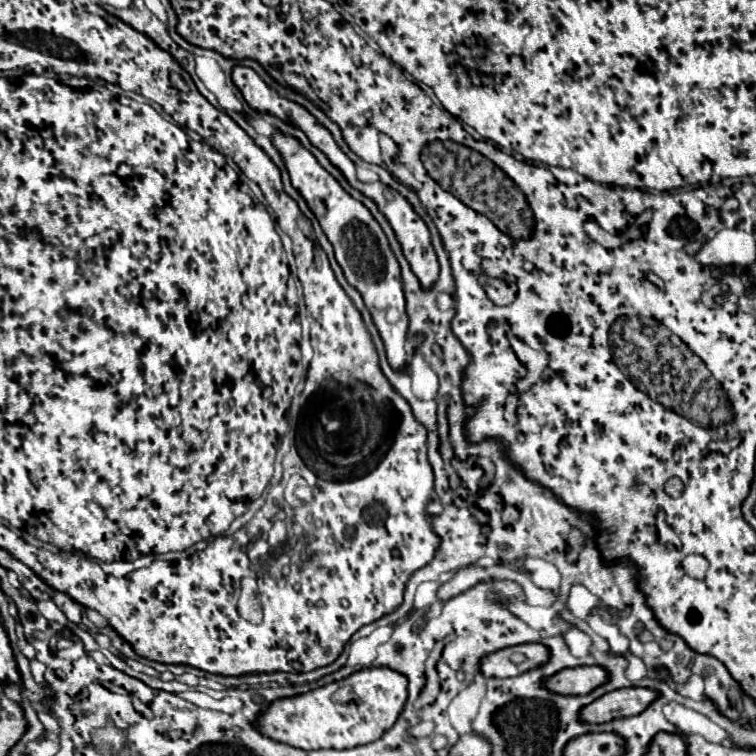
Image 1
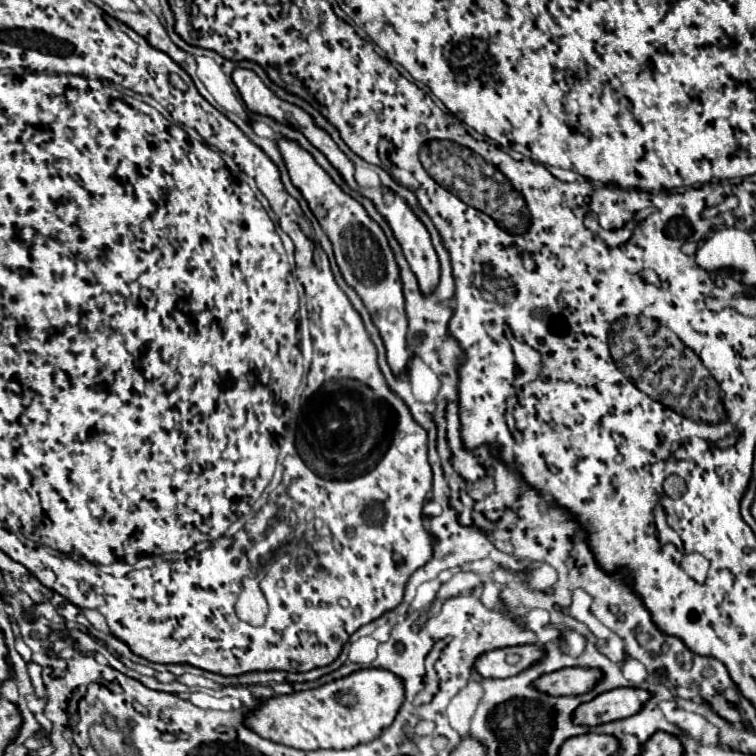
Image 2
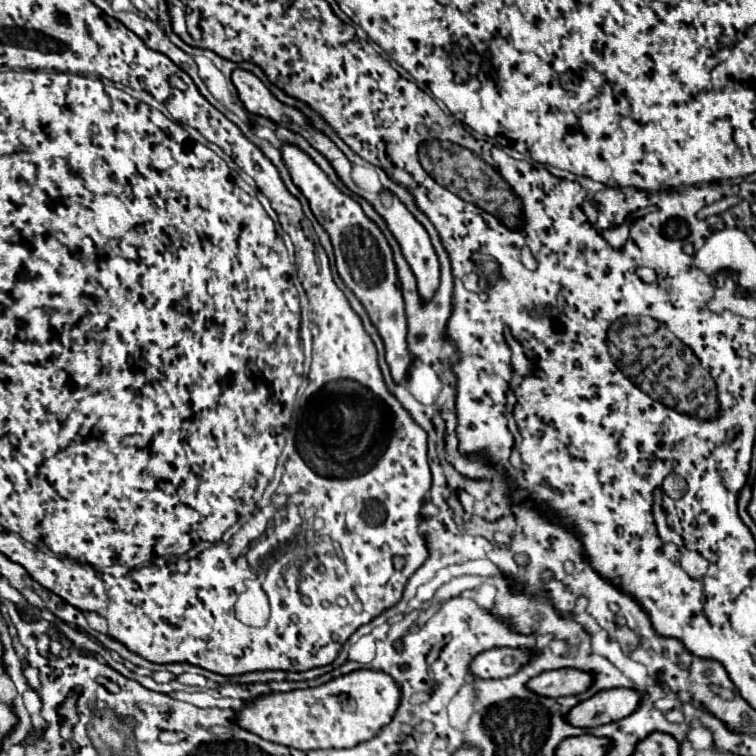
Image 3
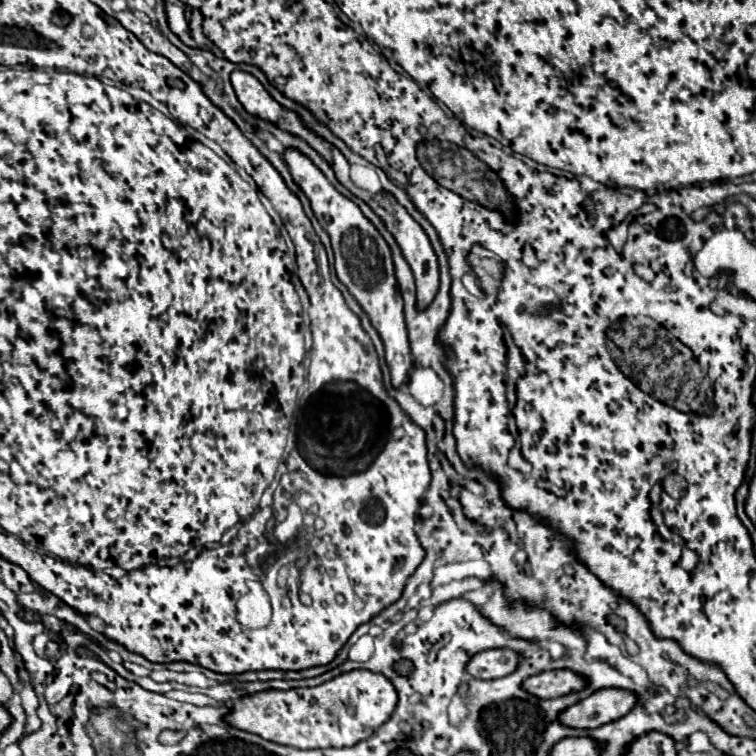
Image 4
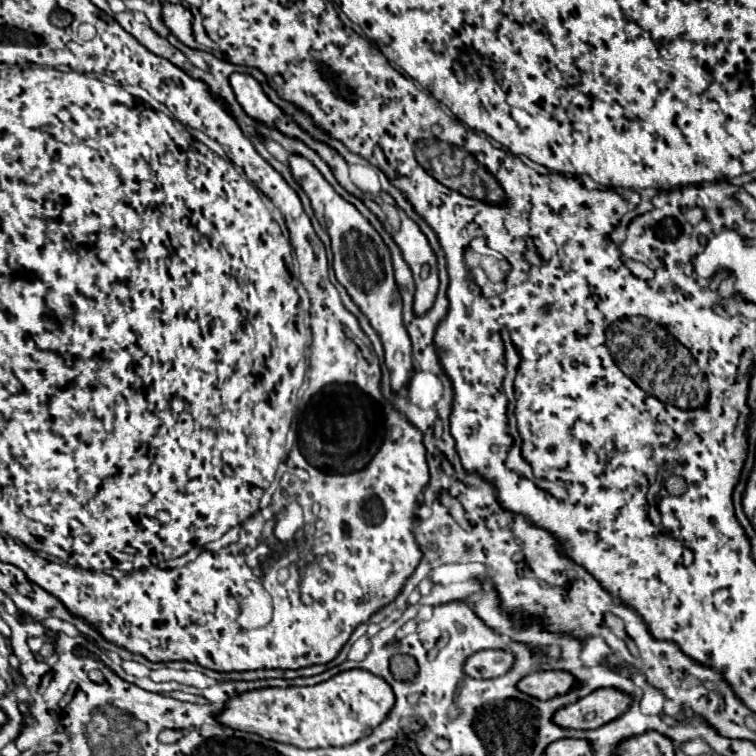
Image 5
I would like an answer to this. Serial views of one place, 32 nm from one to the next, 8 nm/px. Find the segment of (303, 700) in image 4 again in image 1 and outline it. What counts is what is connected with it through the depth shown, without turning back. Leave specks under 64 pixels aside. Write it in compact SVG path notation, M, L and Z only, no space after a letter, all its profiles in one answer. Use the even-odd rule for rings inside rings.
M386 666L362 668L340 682L310 690L300 696L282 698L270 704L270 708L260 716L258 730L278 742L302 748L354 748L362 744L376 742L386 730L390 730L404 710L408 698L408 678ZM350 686L356 694L350 702L334 702L332 696L338 688Z

